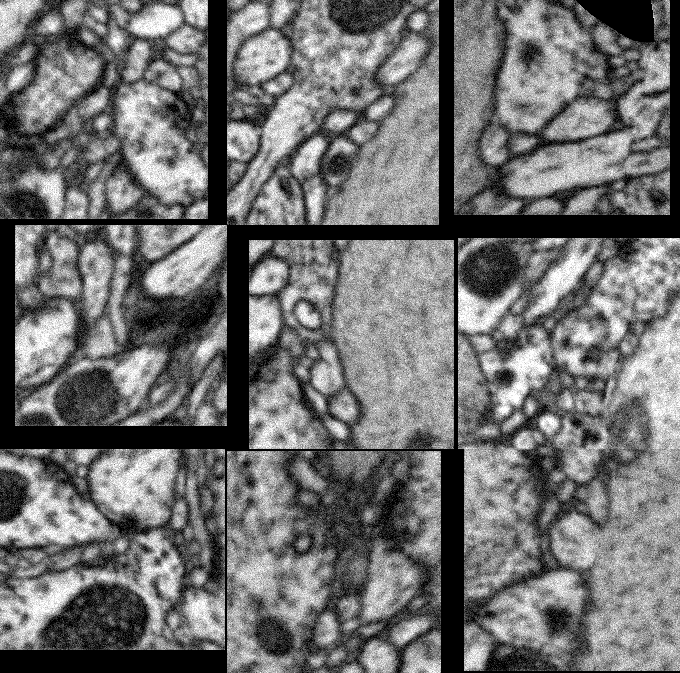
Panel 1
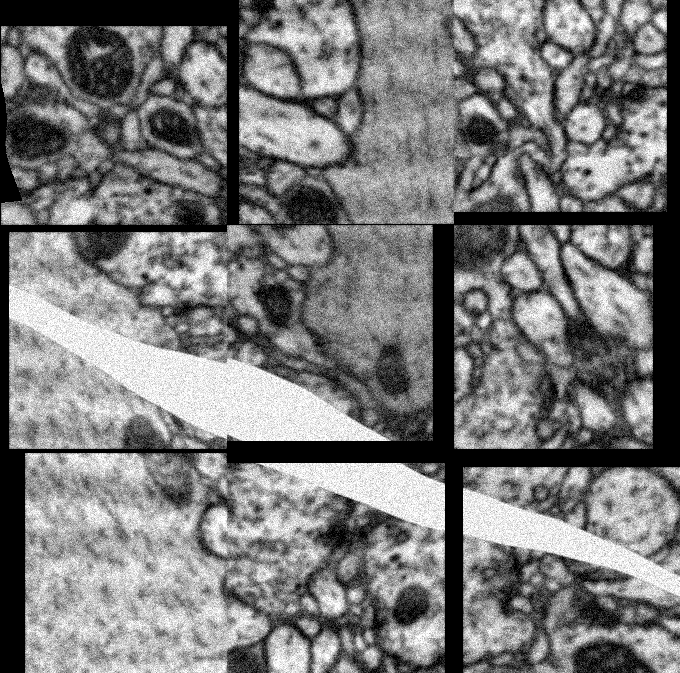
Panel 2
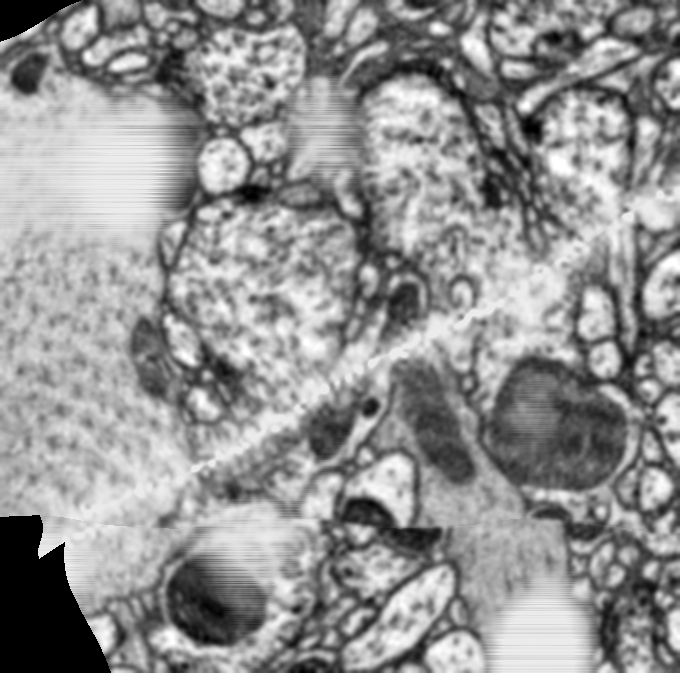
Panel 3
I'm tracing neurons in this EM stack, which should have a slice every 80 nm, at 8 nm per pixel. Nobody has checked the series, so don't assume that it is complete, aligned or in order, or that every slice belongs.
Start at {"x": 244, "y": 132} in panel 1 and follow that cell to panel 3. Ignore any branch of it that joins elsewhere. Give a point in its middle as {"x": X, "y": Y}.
{"x": 656, "y": 491}

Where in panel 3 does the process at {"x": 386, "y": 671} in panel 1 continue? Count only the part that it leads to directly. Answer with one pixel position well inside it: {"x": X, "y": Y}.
{"x": 267, "y": 138}

